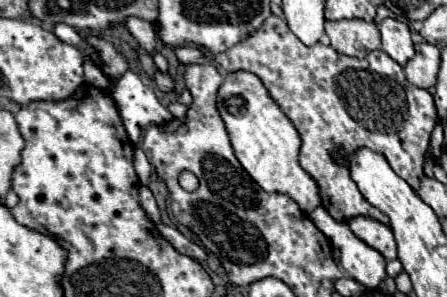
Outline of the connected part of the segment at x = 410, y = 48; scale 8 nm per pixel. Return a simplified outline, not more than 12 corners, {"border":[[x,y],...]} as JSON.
{"border":[[394,18],[378,24],[382,50],[400,66],[414,56],[408,24]]}

